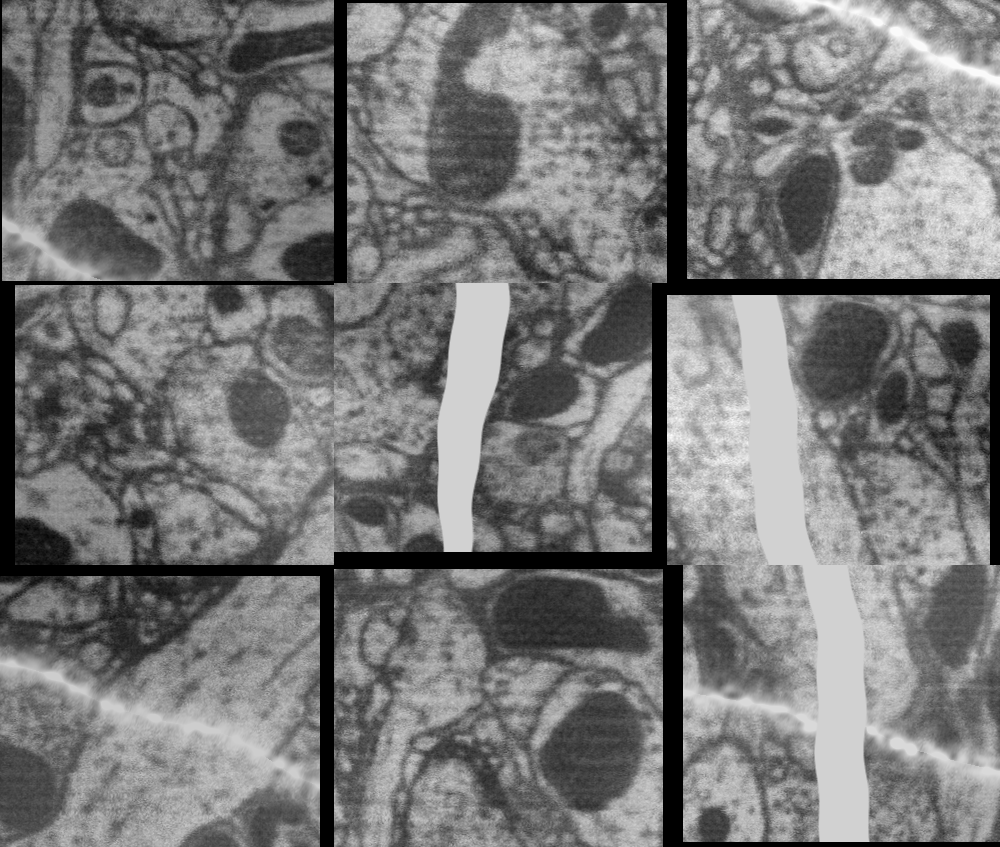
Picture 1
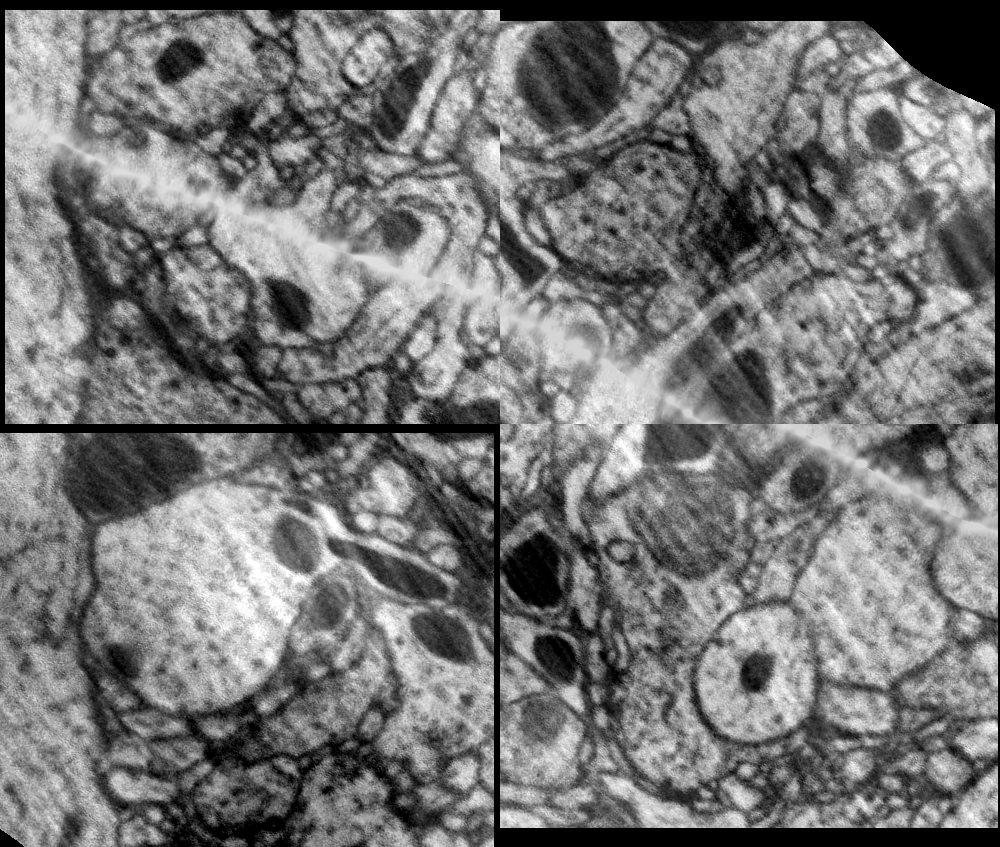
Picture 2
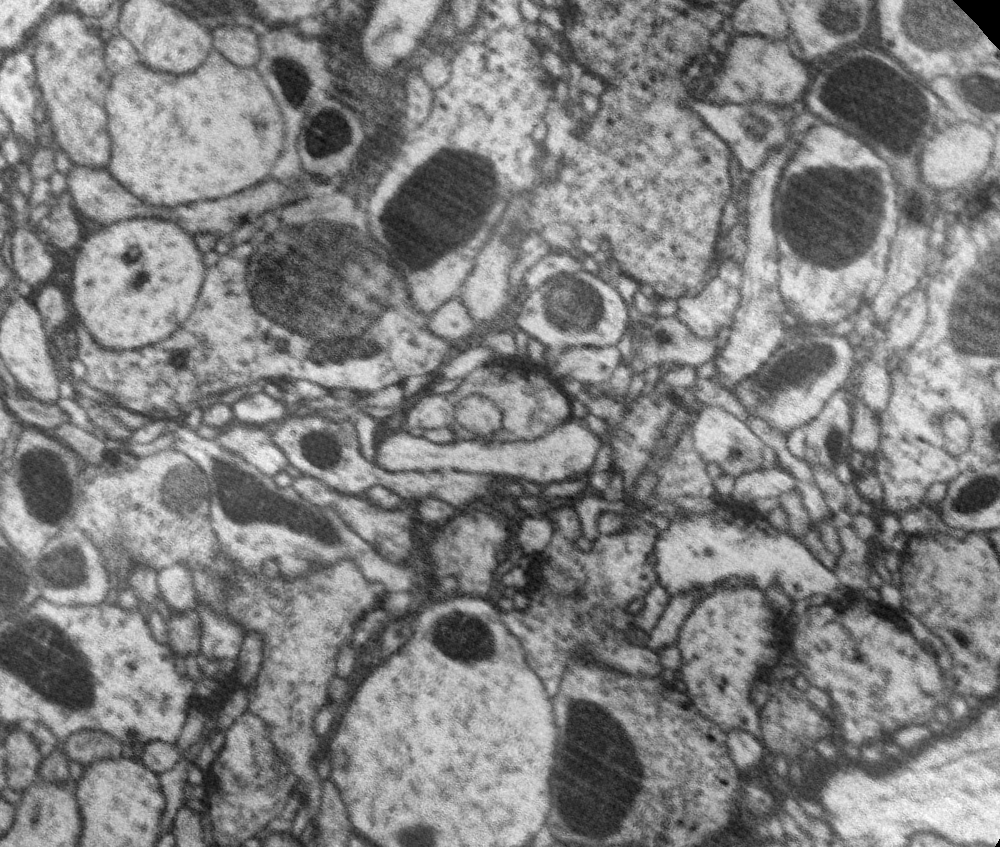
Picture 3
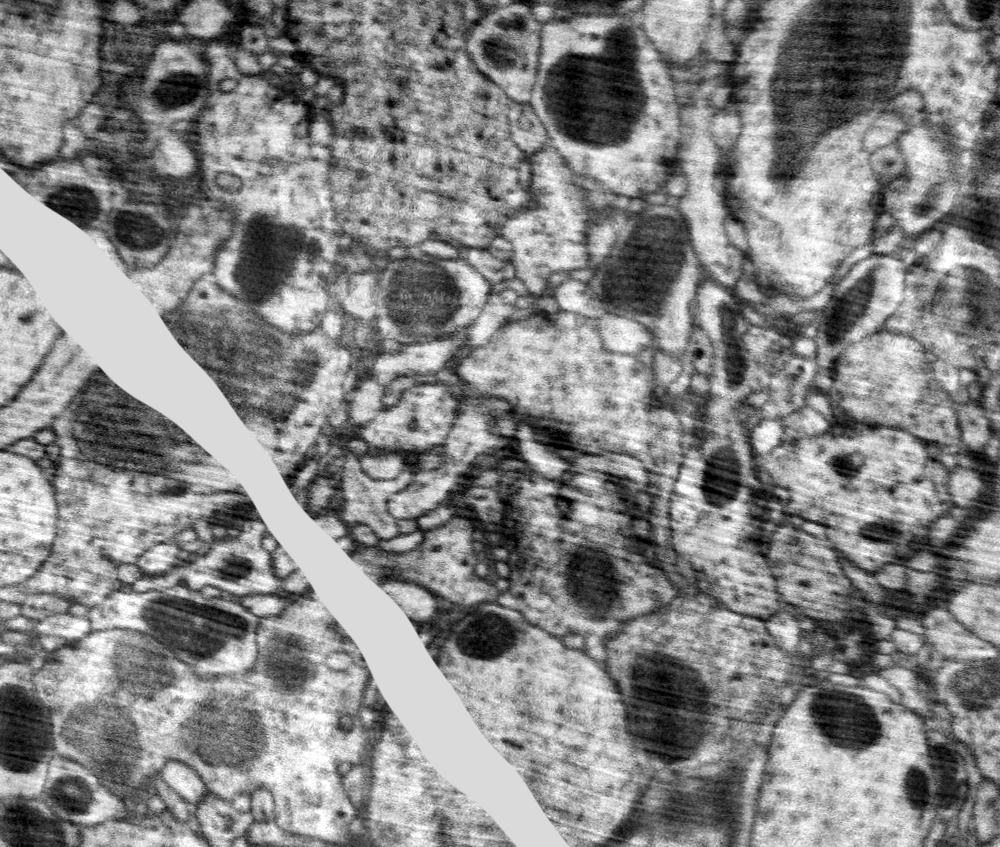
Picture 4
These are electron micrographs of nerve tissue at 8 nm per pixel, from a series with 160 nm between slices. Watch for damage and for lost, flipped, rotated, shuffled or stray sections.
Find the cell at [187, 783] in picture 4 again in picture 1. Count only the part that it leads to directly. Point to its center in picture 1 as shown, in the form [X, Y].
[622, 395]

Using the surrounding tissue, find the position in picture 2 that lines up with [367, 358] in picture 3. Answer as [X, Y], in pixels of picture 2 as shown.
[596, 501]

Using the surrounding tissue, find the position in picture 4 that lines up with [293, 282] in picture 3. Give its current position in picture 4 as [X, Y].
[130, 434]

